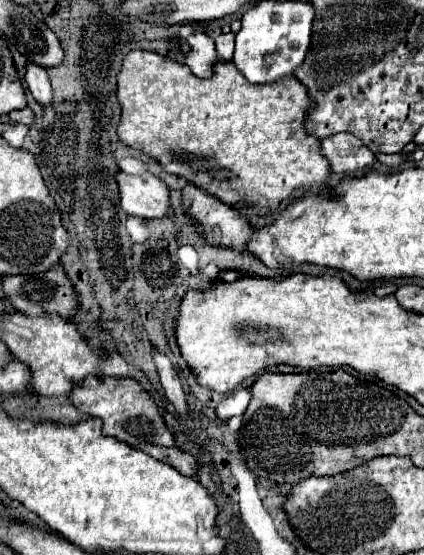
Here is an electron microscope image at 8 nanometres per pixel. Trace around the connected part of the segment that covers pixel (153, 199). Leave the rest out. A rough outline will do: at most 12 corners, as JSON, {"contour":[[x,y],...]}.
{"contour":[[119,172],[121,208],[143,220],[165,218],[171,192],[153,174]]}

